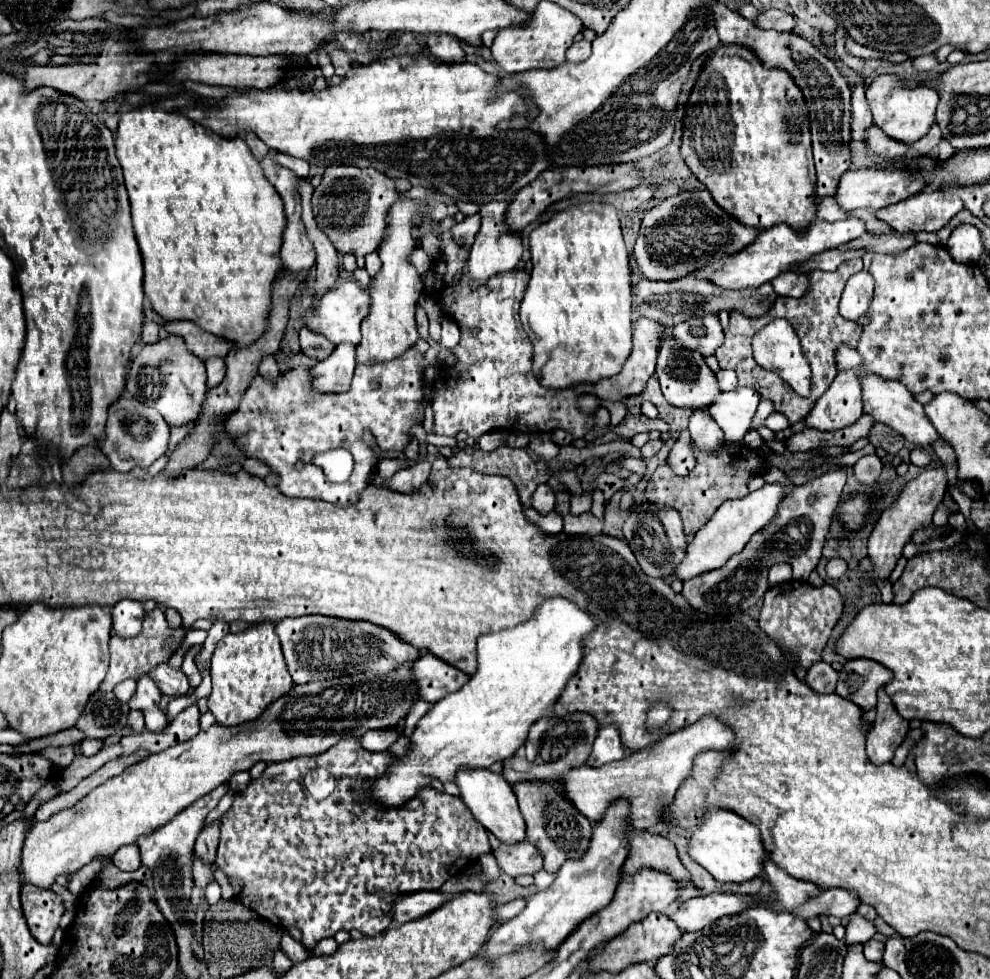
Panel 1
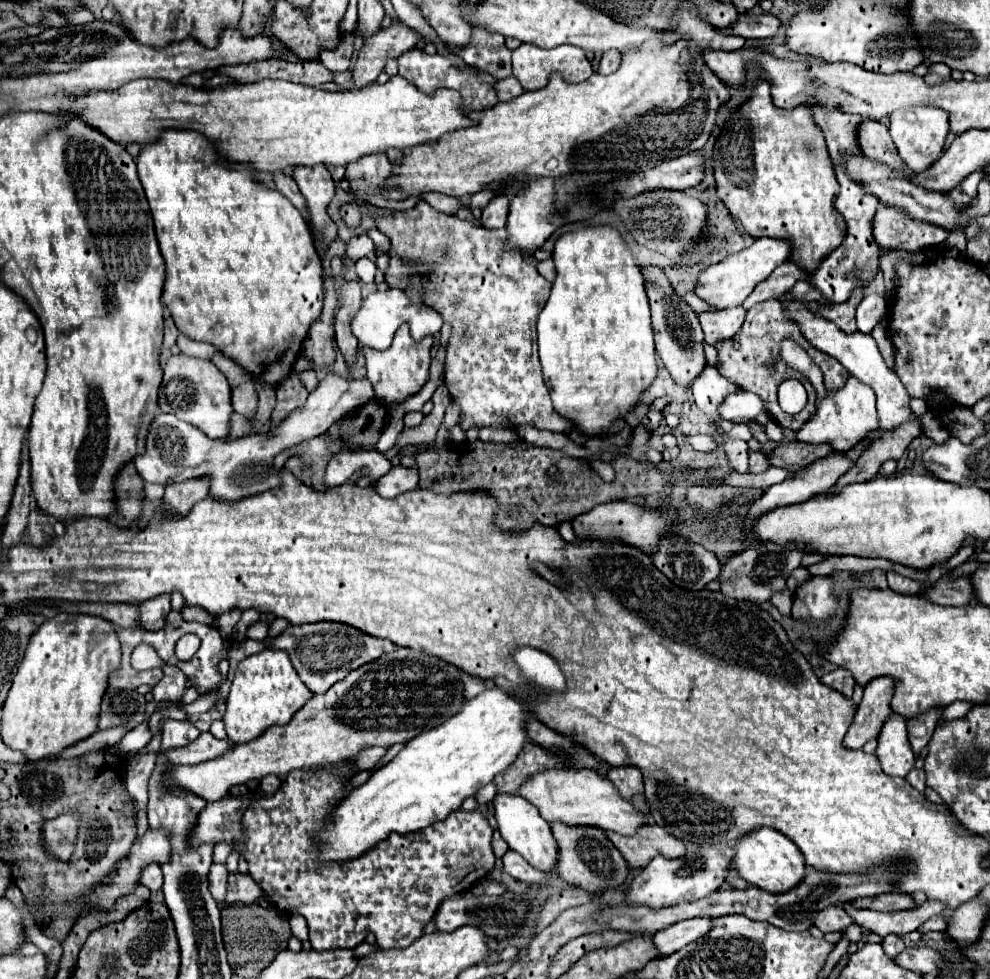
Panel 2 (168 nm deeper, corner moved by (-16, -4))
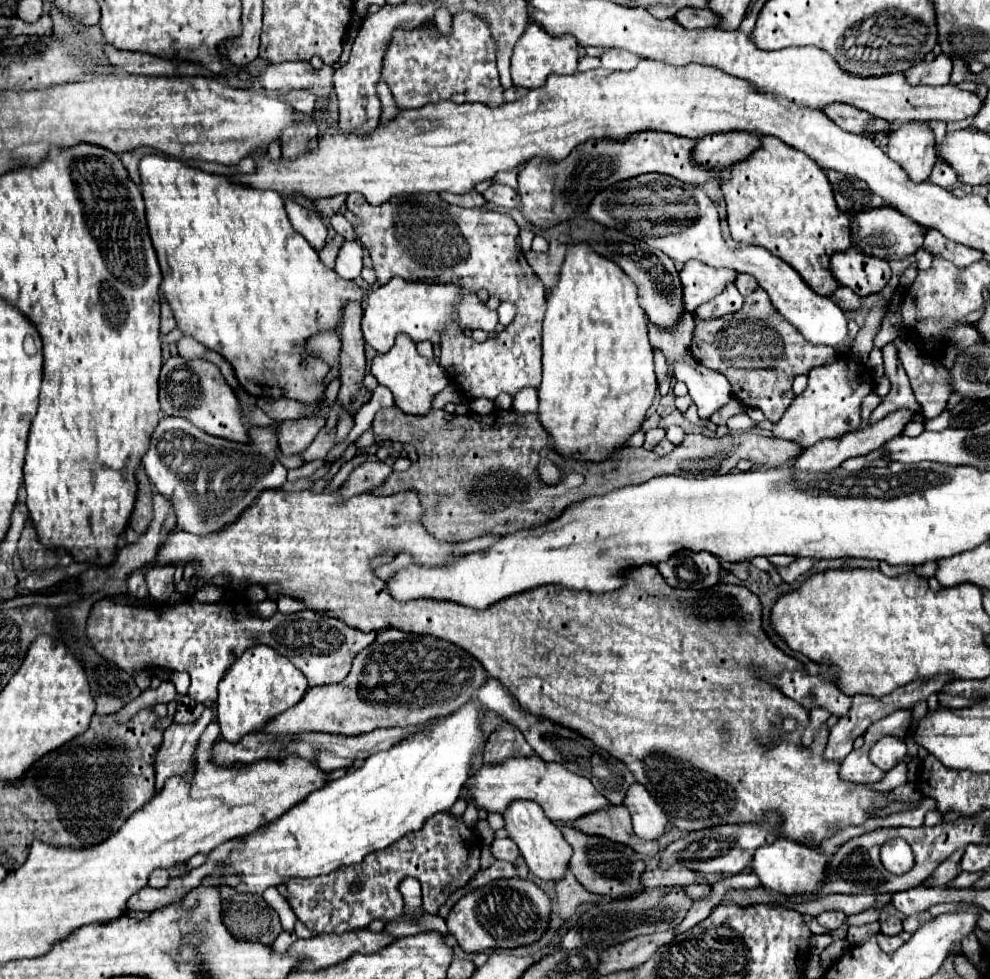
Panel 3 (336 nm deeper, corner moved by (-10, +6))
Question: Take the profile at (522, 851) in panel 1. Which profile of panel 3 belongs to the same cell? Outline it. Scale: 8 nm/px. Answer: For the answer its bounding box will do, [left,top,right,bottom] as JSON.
[490,839,520,863]

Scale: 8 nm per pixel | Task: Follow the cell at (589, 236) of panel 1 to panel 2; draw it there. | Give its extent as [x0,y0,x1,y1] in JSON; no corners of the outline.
[536,225,656,435]

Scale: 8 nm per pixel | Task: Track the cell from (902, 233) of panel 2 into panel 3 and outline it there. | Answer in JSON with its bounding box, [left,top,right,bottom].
[852,207,924,261]

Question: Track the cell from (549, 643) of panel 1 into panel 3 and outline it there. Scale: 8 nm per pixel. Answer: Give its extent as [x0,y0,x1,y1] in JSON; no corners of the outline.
[208,701,484,893]

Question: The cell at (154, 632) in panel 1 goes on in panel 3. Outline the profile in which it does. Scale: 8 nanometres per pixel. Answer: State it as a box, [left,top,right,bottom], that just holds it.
[88,591,376,703]

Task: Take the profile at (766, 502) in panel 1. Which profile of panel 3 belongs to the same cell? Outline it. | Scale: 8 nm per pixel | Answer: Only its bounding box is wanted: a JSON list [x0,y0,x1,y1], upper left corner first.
[794,413,916,473]

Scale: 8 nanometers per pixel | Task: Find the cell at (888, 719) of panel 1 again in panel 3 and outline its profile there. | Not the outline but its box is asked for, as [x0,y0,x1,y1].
[870,737,906,771]

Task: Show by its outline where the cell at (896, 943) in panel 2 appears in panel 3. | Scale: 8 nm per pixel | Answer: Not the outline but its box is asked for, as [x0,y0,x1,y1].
[882,917,902,935]

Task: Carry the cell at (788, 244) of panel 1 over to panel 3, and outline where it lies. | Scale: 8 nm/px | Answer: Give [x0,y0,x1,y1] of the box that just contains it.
[680,261,736,313]

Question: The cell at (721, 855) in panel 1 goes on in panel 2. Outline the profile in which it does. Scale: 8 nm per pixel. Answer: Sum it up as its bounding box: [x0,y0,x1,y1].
[732,827,804,893]

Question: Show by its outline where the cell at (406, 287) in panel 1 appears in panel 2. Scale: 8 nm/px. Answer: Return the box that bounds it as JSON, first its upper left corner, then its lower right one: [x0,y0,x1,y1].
[360,323,434,405]

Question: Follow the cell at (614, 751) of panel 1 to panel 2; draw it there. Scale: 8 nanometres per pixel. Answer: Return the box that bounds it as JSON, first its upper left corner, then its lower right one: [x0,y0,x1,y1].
[606,765,646,809]

